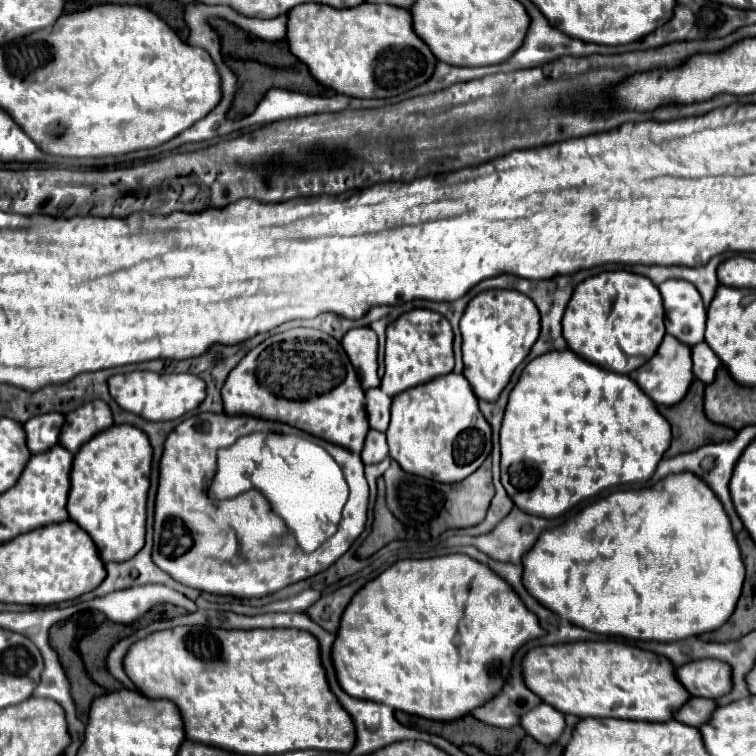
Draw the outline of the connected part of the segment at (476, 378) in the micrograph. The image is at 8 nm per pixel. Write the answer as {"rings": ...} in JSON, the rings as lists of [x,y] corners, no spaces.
{"rings":[[[492,289],[476,295],[462,319],[462,353],[464,353],[464,377],[472,391],[478,391],[478,399],[496,401],[502,389],[508,385],[514,369],[526,359],[530,347],[536,343],[540,333],[540,313],[532,299],[518,291]]]}

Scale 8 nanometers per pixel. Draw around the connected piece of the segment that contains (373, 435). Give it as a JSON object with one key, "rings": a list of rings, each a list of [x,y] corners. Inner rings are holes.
{"rings":[[[370,429],[368,435],[366,435],[366,443],[364,443],[364,449],[362,449],[362,461],[366,465],[372,465],[372,463],[380,463],[388,457],[388,443],[386,443],[386,435],[380,433],[380,431],[374,431]]]}

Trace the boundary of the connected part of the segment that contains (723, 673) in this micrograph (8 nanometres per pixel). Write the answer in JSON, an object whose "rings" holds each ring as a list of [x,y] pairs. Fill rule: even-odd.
{"rings":[[[698,659],[676,669],[680,683],[692,697],[720,699],[732,689],[732,667],[718,659]]]}

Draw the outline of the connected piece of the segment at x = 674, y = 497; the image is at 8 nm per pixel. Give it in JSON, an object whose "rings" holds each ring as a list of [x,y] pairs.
{"rings":[[[690,471],[668,475],[648,489],[616,491],[600,498],[558,529],[544,531],[522,565],[530,595],[566,621],[598,635],[662,643],[722,627],[744,583],[744,563],[730,519],[708,483]]]}

